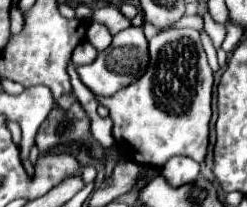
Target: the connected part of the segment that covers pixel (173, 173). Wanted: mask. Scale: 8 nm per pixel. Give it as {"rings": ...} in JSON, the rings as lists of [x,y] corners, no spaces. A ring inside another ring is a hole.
{"rings":[[[172,157],[160,173],[172,187],[182,187],[198,179],[200,165],[190,157]]]}

